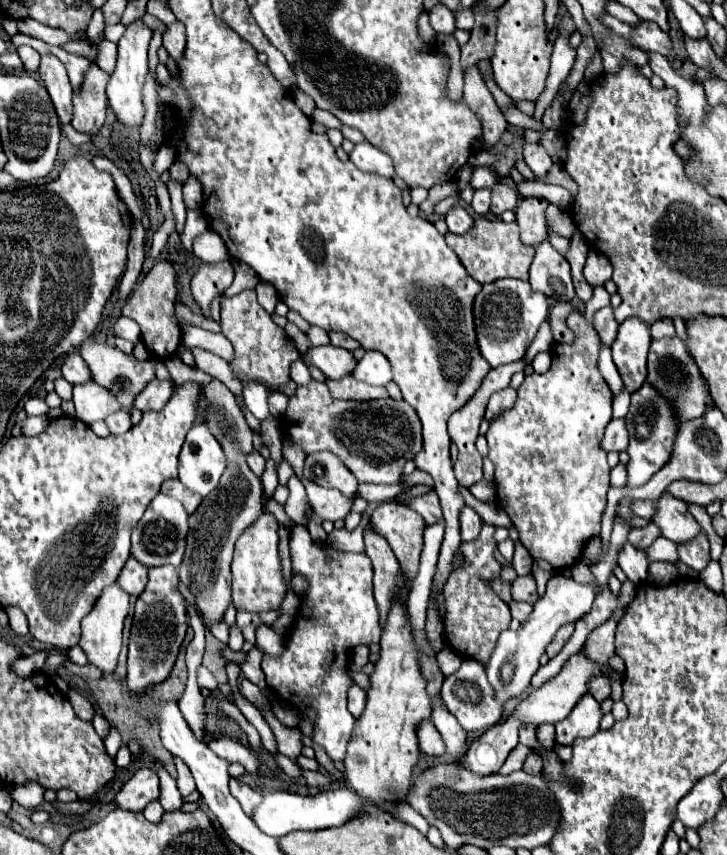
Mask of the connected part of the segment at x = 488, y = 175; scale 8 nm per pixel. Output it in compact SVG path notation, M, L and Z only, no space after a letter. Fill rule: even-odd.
M486 166L473 167L473 188L475 190L492 187L497 183L493 172Z

